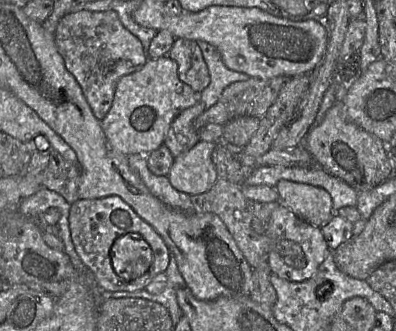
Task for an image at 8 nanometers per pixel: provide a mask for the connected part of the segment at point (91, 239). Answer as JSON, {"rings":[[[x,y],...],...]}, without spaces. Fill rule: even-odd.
{"rings":[[[119,196],[78,199],[70,205],[68,224],[75,252],[81,262],[93,273],[98,287],[102,290],[109,292],[135,292],[142,290],[155,275],[165,272],[168,267],[170,252],[162,237]],[[129,233],[140,234],[149,244],[153,253],[153,261],[142,276],[135,280],[126,281],[114,272],[109,252],[116,238]]]}

